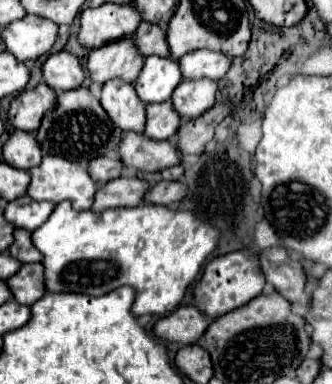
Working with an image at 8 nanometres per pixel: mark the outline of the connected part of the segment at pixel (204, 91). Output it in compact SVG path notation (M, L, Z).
M182 80L174 90L172 104L174 110L184 118L190 120L194 116L204 114L208 108L216 104L218 84L214 80Z

